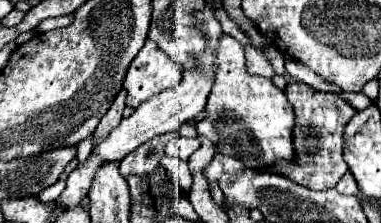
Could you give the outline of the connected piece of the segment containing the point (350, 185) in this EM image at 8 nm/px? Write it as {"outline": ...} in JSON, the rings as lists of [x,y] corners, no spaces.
{"outline":[[[347,172],[347,174],[339,180],[339,184],[335,186],[335,190],[337,190],[339,194],[359,194],[359,186],[357,186],[355,178],[351,176],[351,172]]]}

